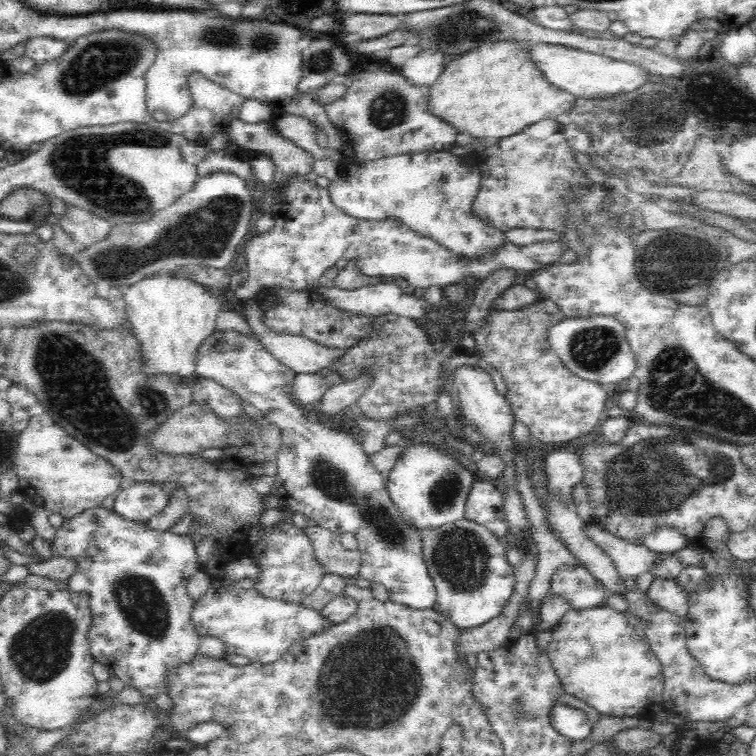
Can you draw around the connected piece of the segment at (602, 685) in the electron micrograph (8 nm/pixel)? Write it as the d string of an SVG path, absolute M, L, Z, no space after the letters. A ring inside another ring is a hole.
M606 604L596 608L571 608L553 627L552 639L547 646L552 667L556 669L564 691L602 716L625 718L660 712L664 702L661 664L650 650L645 630L646 624L630 610L619 612Z

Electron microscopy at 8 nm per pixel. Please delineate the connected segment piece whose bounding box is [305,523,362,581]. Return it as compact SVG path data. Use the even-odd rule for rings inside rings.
M309 523L306 533L312 539L316 557L327 573L337 574L349 581L359 577L362 568L362 555L358 549L346 549L340 541L340 531L332 531Z

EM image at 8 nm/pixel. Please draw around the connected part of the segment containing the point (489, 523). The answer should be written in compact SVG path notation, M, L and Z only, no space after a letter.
M474 476L463 518L486 527L498 540L506 540L509 526L501 500L500 490L489 479Z

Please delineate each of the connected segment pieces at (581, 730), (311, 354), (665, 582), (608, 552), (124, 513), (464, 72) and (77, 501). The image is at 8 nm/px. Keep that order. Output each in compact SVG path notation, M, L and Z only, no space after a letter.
M559 703L550 714L550 719L557 732L572 738L575 742L587 738L593 728L582 710L568 704Z
M256 298L242 302L242 313L263 346L295 374L317 373L344 352L322 347L303 336L274 334L261 323L262 312Z
M658 578L653 580L646 597L658 608L683 617L689 609L690 591L680 585L676 579Z
M584 524L582 530L586 538L600 548L601 552L612 561L622 580L638 578L640 574L647 572L652 563L655 563L655 558L660 556L644 545L634 546L629 542L614 538L598 525Z
M131 482L127 490L116 498L113 509L122 518L148 523L168 504L170 496L158 483Z
M510 41L482 44L480 48L474 48L468 51L468 54L454 58L450 64L445 64L436 84L429 88L427 107L430 114L449 124L457 134L498 141L522 133L530 124L545 118L556 119L561 112L569 111L575 105L575 98L544 80L528 58L527 46L528 44L515 44Z
M47 414L31 416L25 430L20 434L20 440L14 450L12 467L18 473L19 485L17 492L37 506L44 508L49 514L56 512L63 519L74 516L82 509L102 506L106 496L114 494L118 485L124 482L121 474L110 466L103 458L96 456L81 442L74 440L63 428L60 428Z

